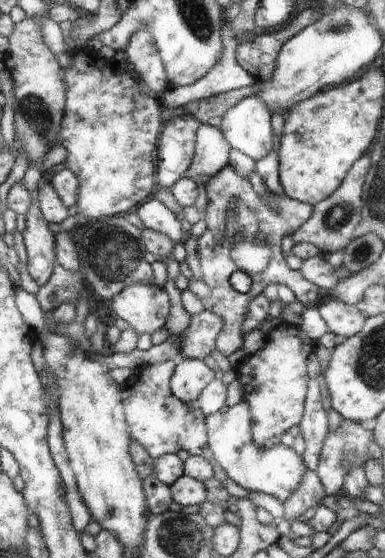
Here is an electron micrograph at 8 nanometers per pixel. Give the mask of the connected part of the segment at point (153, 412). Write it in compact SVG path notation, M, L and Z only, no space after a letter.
M180 359L165 360L143 368L123 385L131 438L146 448L155 460L181 450L189 452L190 455L202 456L213 466L213 476L223 482L228 476L211 454L209 433L205 432L201 409L197 405L190 407L174 392L172 380L179 361Z

